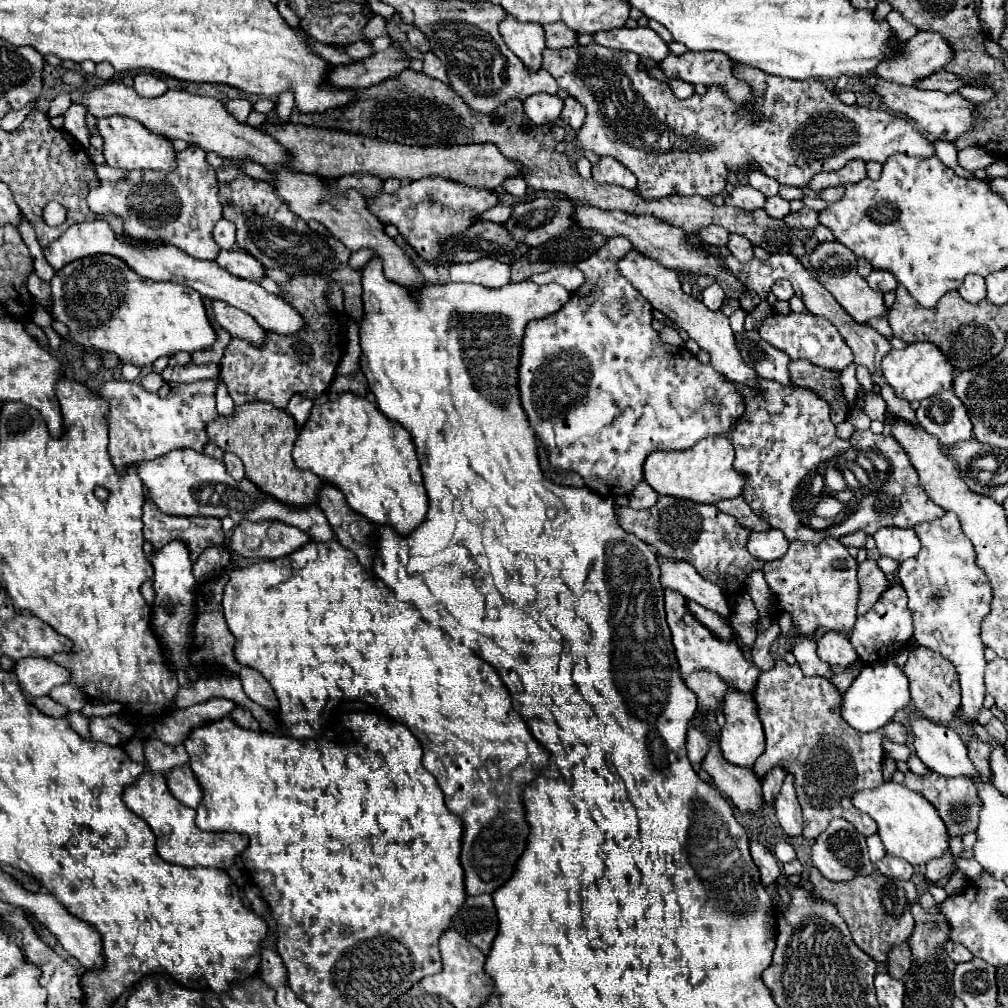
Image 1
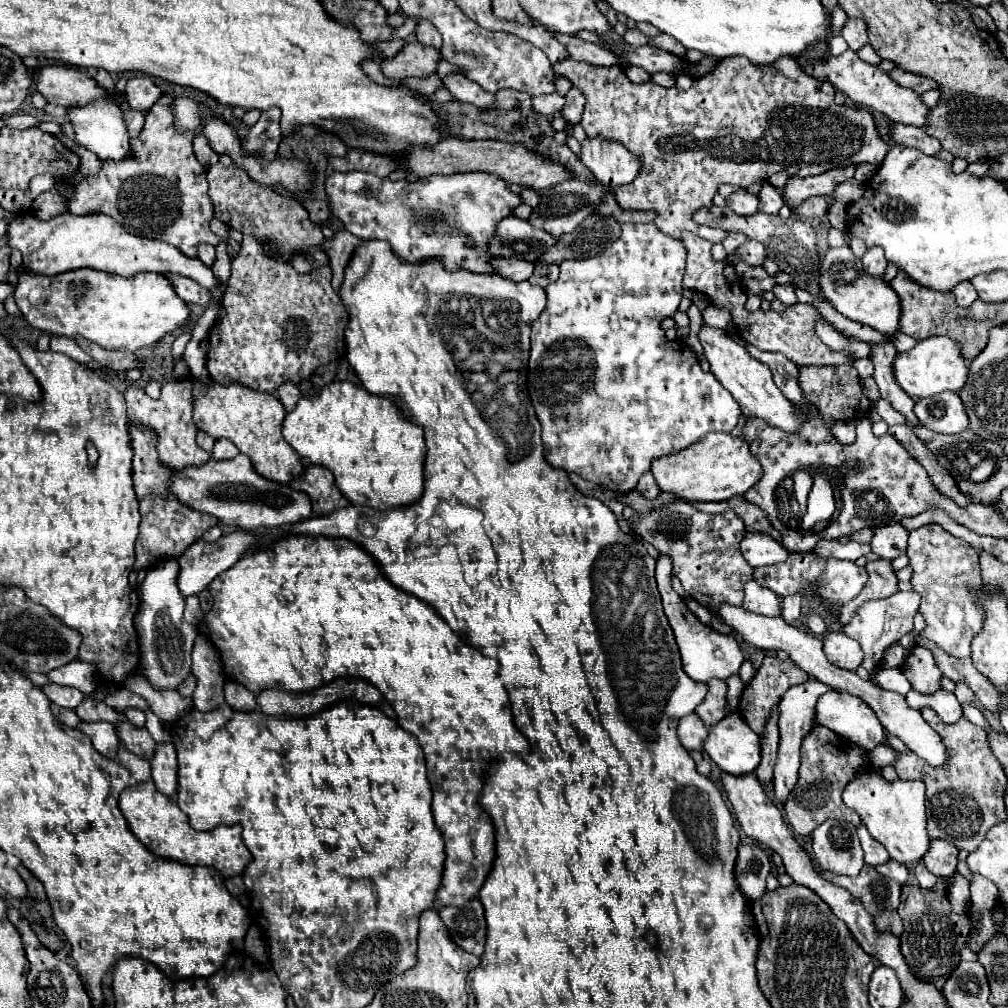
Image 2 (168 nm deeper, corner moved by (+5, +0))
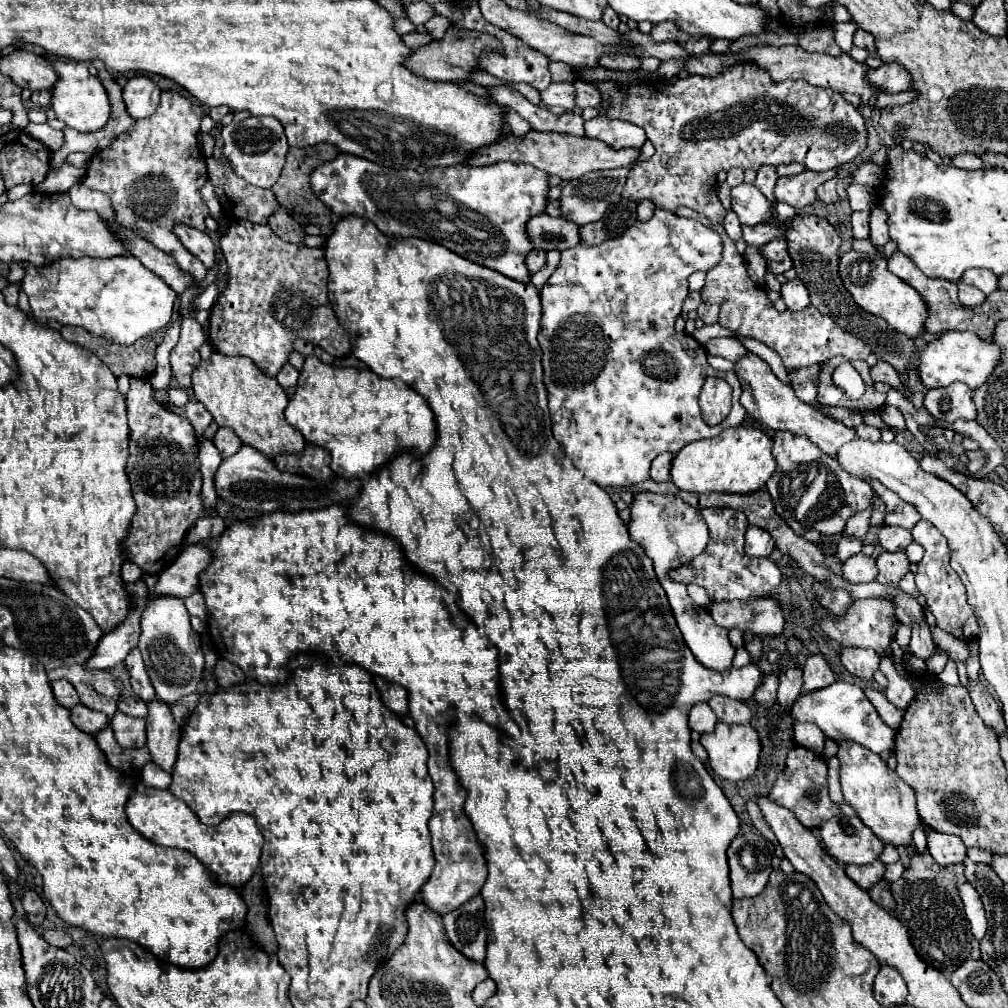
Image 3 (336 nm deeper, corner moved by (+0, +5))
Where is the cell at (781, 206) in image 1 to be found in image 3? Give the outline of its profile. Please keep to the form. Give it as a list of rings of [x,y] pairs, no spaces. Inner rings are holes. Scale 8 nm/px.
[[[760,167],[760,169],[756,171],[756,181],[754,181],[754,185],[764,193],[764,197],[766,197],[770,203],[774,203],[772,191],[774,191],[776,179],[778,179],[776,167]]]

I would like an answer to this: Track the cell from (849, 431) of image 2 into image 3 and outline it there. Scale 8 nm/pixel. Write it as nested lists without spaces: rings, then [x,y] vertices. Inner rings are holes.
[[[858,425],[856,433],[868,441],[880,441],[880,431],[876,427],[870,427],[870,425]]]

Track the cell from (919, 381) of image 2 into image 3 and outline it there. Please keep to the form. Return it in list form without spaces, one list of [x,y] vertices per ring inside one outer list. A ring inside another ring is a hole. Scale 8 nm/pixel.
[[[948,331],[948,333],[942,333],[936,341],[928,343],[928,347],[920,353],[920,379],[928,389],[962,381],[972,391],[976,391],[986,383],[988,375],[992,375],[992,369],[998,367],[1000,359],[1002,359],[1002,351],[998,343],[984,341],[974,333]]]

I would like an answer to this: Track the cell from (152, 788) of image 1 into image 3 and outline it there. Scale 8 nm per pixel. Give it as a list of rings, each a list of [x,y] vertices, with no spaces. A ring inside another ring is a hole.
[[[146,787],[142,793],[138,791],[128,799],[126,815],[130,825],[152,843],[162,847],[178,847],[192,853],[210,873],[222,879],[222,885],[236,889],[244,887],[260,863],[264,839],[258,831],[256,819],[248,813],[232,813],[218,827],[208,827],[200,823],[182,799],[176,799],[170,791]]]

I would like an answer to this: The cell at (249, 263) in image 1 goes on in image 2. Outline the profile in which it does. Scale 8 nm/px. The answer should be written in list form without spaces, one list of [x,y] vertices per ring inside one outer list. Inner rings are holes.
[[[199,244],[199,260],[207,266],[211,266],[215,262],[215,246],[211,244]]]

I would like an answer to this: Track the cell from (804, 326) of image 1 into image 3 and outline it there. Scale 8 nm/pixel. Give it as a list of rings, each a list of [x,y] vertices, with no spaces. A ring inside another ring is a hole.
[[[678,207],[676,215],[698,219],[700,223],[704,223],[708,227],[712,225],[722,235],[722,241],[724,241],[722,261],[706,273],[706,285],[700,291],[702,301],[706,305],[720,305],[718,323],[722,327],[734,331],[738,337],[750,337],[750,339],[756,339],[756,341],[768,345],[770,349],[774,349],[780,355],[786,369],[800,369],[800,367],[808,367],[814,363],[826,363],[828,359],[832,359],[836,355],[842,355],[848,361],[866,359],[870,355],[870,347],[864,341],[860,341],[852,333],[842,331],[828,315],[822,315],[820,311],[816,311],[816,307],[806,307],[798,313],[792,313],[790,309],[786,309],[784,313],[778,313],[774,309],[772,301],[768,299],[766,289],[762,289],[758,283],[750,281],[742,255],[736,251],[734,241],[726,235],[722,225],[716,225],[706,215],[700,215],[686,207]]]

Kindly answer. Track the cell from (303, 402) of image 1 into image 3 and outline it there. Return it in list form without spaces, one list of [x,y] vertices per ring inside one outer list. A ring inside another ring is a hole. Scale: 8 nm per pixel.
[[[286,363],[286,365],[280,369],[280,373],[276,375],[276,379],[278,379],[278,383],[284,387],[286,395],[292,397],[292,395],[294,395],[294,389],[296,389],[296,381],[298,381],[298,371],[296,371],[290,363]]]

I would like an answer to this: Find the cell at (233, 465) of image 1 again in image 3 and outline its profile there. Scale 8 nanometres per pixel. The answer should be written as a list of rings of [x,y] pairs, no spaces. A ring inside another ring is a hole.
[[[218,429],[212,443],[216,445],[216,449],[220,451],[220,455],[226,459],[230,455],[234,455],[240,447],[242,447],[242,441],[236,437],[236,433],[232,429]]]

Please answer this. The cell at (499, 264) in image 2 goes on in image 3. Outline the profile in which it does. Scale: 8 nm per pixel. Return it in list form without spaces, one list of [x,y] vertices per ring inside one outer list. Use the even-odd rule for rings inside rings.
[[[540,249],[530,251],[528,257],[526,257],[526,265],[528,265],[528,271],[530,271],[530,273],[540,271],[540,269],[546,265],[546,253],[540,251]]]

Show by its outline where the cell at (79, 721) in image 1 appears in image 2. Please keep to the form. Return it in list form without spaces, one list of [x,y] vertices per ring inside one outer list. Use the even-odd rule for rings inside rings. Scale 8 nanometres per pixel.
[[[81,722],[79,732],[87,734],[93,742],[93,746],[107,758],[115,758],[117,756],[117,748],[119,748],[119,738],[115,728],[109,722]]]

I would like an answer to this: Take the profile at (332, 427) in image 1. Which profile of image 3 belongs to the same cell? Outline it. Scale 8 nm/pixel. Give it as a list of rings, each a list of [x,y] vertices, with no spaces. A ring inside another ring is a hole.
[[[314,355],[306,357],[304,361],[296,393],[286,407],[286,421],[296,427],[308,443],[328,449],[332,455],[334,473],[344,479],[362,479],[374,469],[378,469],[378,465],[390,461],[400,451],[414,451],[418,455],[424,455],[430,451],[436,439],[436,423],[432,409],[428,407],[426,399],[412,387],[408,387],[404,381],[376,377],[370,369],[326,365]]]

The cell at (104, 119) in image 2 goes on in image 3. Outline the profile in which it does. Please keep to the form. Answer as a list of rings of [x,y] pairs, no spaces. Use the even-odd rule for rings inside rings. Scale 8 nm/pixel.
[[[54,61],[56,67],[56,87],[52,87],[52,99],[50,99],[50,107],[56,113],[56,117],[60,121],[64,121],[68,127],[88,133],[88,131],[98,131],[106,125],[108,117],[110,117],[110,101],[106,95],[106,89],[102,87],[100,79],[90,75],[84,63],[76,63],[76,61]]]

